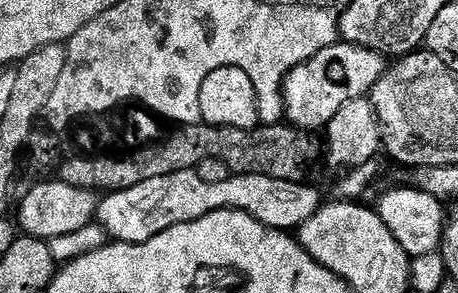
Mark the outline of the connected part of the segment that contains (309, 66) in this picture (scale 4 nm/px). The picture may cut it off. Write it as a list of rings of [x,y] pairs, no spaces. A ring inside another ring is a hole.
[[[342,42],[331,44],[286,76],[283,82],[286,119],[300,131],[317,132],[317,129],[326,129],[346,102],[366,97],[388,67],[386,57],[377,51]]]

